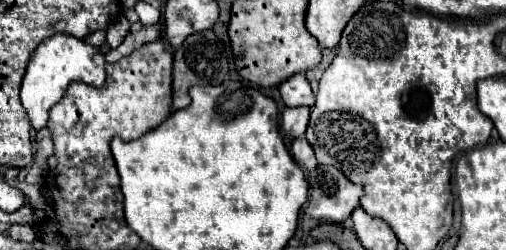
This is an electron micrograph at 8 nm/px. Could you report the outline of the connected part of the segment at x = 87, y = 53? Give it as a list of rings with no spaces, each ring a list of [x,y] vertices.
[[[54,33],[52,37],[44,39],[30,57],[24,81],[22,81],[22,89],[20,89],[20,97],[22,97],[22,105],[30,117],[32,127],[38,131],[42,127],[46,127],[48,123],[48,113],[50,109],[62,99],[66,87],[70,81],[84,81],[88,85],[96,85],[100,87],[106,79],[106,71],[104,71],[104,53],[102,49],[88,45],[68,33]]]

